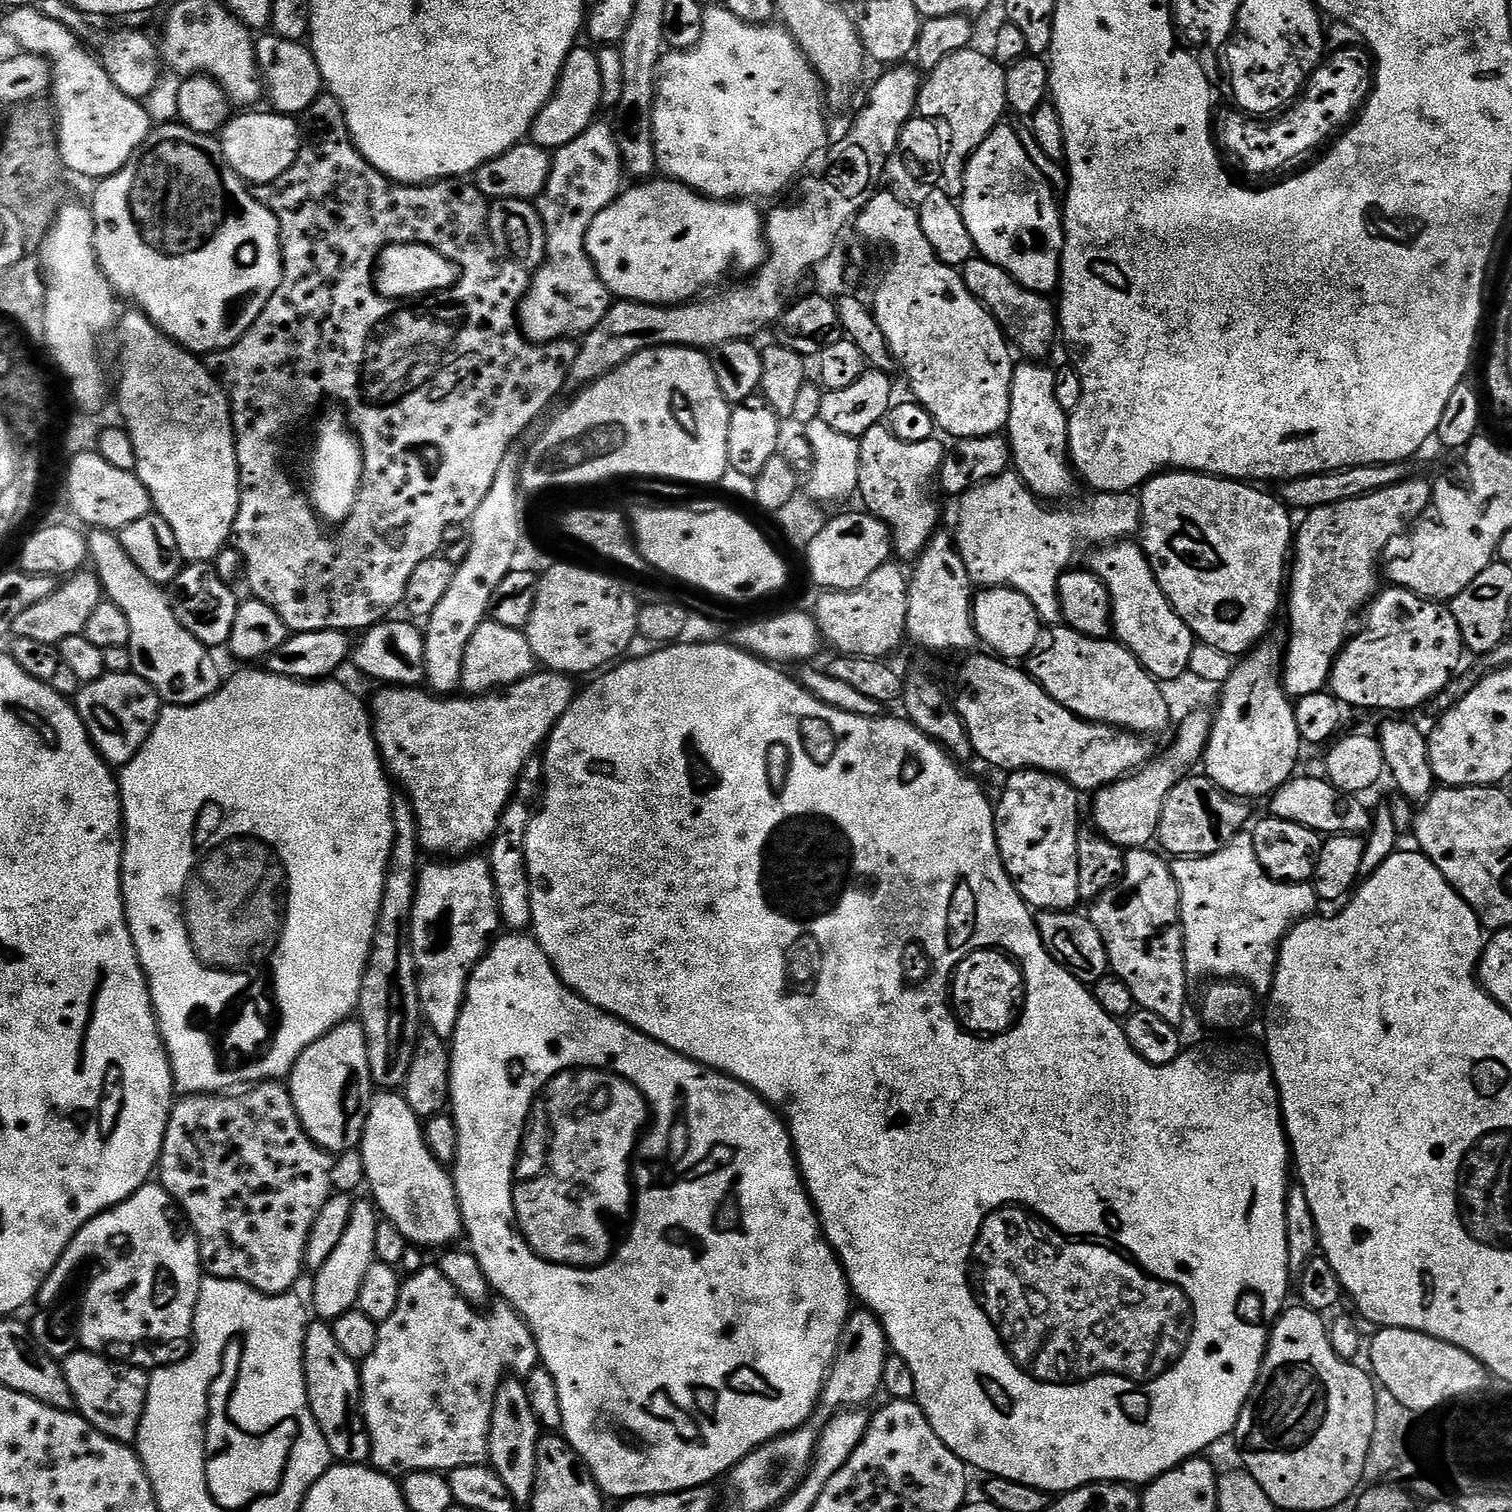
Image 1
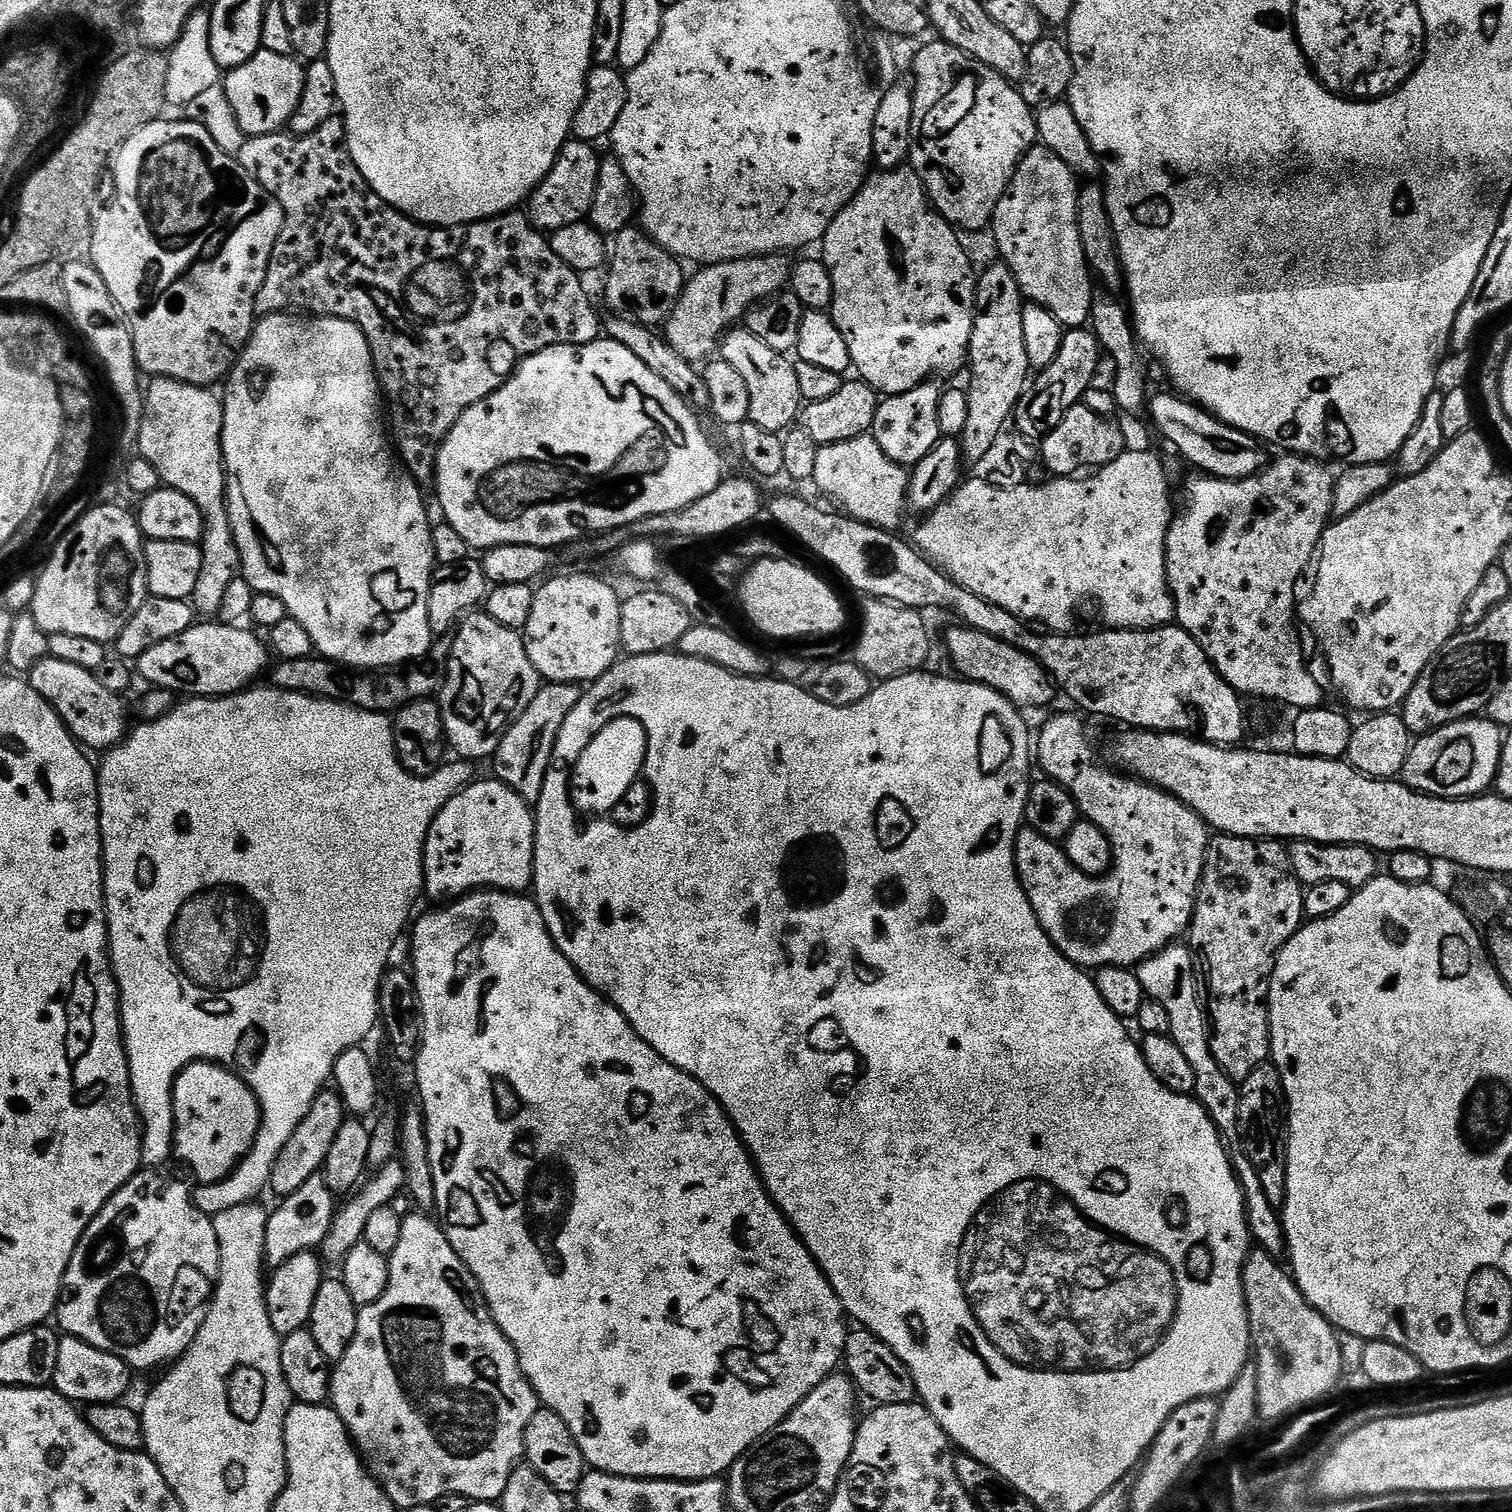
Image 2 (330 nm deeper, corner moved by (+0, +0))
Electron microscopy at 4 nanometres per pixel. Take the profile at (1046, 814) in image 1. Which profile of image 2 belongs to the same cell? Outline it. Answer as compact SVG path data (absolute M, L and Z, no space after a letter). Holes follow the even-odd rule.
M1052 716L1040 728L1040 737L1034 740L1034 760L1045 777L1063 786L1072 797L1076 799L1076 807L1079 815L1085 820L1089 820L1106 838L1112 847L1112 866L1103 876L1090 876L1078 870L1068 860L1063 847L1057 846L1053 841L1039 836L1031 828L1024 826L1016 833L1016 870L1019 874L1020 883L1027 892L1027 897L1034 906L1038 922L1046 930L1046 934L1054 942L1054 946L1067 960L1085 969L1095 970L1097 968L1132 968L1139 966L1143 960L1153 956L1155 952L1161 952L1169 944L1179 941L1188 931L1188 926L1192 922L1192 908L1196 904L1196 891L1200 888L1200 875L1204 869L1204 859L1208 853L1208 842L1210 839L1210 829L1201 816L1192 808L1187 808L1178 798L1174 798L1169 792L1161 792L1159 788L1151 787L1143 782L1133 782L1123 771L1115 770L1111 772L1108 768L1100 765L1100 760L1096 757L1096 752L1092 749L1092 740L1088 737L1088 728L1076 716Z

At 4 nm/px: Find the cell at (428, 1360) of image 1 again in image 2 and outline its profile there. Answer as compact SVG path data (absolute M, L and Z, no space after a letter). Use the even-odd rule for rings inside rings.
M412 1210L402 1219L402 1230L398 1234L398 1246L394 1246L388 1257L390 1278L382 1298L359 1309L358 1330L340 1360L335 1361L330 1372L330 1404L348 1427L348 1434L356 1445L367 1469L376 1477L377 1484L392 1499L400 1510L411 1510L423 1504L435 1505L443 1495L464 1496L469 1502L496 1502L506 1490L506 1482L512 1471L524 1456L524 1431L530 1418L536 1413L538 1401L536 1391L528 1384L524 1371L520 1368L518 1354L508 1341L502 1329L496 1324L480 1284L474 1274L458 1258L454 1246L446 1238L443 1228L431 1215L420 1210Z

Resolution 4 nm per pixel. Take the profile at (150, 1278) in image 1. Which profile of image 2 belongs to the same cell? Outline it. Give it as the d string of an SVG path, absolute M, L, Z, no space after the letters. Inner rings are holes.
M141 1170L137 1172L128 1183L123 1184L105 1202L104 1208L92 1219L90 1226L86 1226L86 1230L82 1234L82 1238L70 1258L68 1273L64 1276L66 1287L61 1291L60 1303L56 1305L54 1313L54 1320L57 1320L55 1323L58 1325L61 1333L76 1336L79 1340L86 1341L86 1343L98 1350L106 1350L110 1354L122 1358L128 1363L129 1369L132 1370L137 1370L136 1368L156 1368L159 1364L164 1363L164 1365L167 1365L169 1362L183 1356L185 1350L191 1346L192 1339L198 1334L198 1330L202 1326L205 1313L204 1307L211 1301L216 1280L220 1277L220 1247L218 1246L218 1234L212 1225L212 1216L196 1207L196 1203L192 1201L188 1193L187 1183L183 1179L175 1180L174 1177L163 1176L160 1172L163 1171ZM101 1238L108 1238L112 1244L120 1244L120 1257L109 1268L96 1269L92 1268L91 1263L94 1260L94 1254L87 1248L87 1243L98 1242Z

